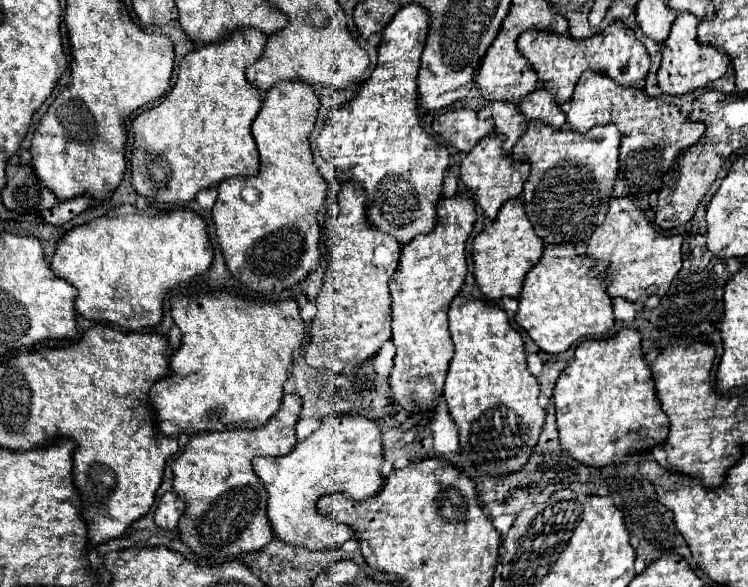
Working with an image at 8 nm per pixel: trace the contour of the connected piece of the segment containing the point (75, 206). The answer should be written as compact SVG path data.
M80 196L80 198L74 198L74 200L60 202L60 204L56 204L56 208L48 210L48 224L60 226L60 224L72 220L74 216L78 216L80 212L84 212L88 206L90 206L88 196Z

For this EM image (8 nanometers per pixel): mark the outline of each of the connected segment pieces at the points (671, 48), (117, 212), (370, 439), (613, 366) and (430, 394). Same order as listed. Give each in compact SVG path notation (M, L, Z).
M684 12L678 14L676 22L672 24L672 32L668 40L662 44L662 64L658 68L658 86L664 94L670 96L684 96L696 88L704 88L718 78L722 78L728 70L728 56L724 52L718 52L710 46L702 46L696 42L696 16Z
M130 204L112 208L106 216L96 218L84 226L76 226L64 234L56 246L50 268L56 276L70 282L76 290L74 310L88 320L112 322L126 330L154 328L162 322L164 298L182 284L200 280L212 266L214 248L208 240L206 222L190 210L162 212L156 208L136 208Z
M328 416L304 442L280 458L254 458L254 472L268 492L268 520L276 538L308 550L340 548L354 536L346 524L324 518L316 510L320 496L342 492L352 500L366 500L382 486L382 440L378 426L360 416Z
M624 328L614 338L586 340L578 344L574 360L570 362L570 366L564 368L556 382L554 404L560 448L580 464L592 468L628 462L632 456L642 456L644 452L650 452L654 446L662 444L668 438L668 416L662 412L654 396L652 372L640 352L640 334L636 330Z
M468 196L442 198L438 204L436 228L402 246L398 270L390 280L392 344L396 346L390 374L390 406L396 412L406 412L408 418L416 418L414 430L424 430L428 426L442 398L448 364L454 356L446 312L450 302L458 296L468 272L466 240L474 220L474 202Z

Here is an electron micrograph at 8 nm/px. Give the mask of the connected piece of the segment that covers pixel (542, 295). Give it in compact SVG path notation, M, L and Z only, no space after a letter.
M572 244L546 246L538 264L526 274L516 324L522 326L534 344L546 354L562 354L580 338L600 338L612 332L612 300L606 294L606 282L600 280L604 262L592 262L578 256Z

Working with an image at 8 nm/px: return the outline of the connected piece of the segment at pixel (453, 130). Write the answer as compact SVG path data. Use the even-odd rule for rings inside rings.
M450 110L438 114L432 122L432 130L440 134L446 142L462 152L470 152L472 146L494 130L492 120L480 120L474 110Z

